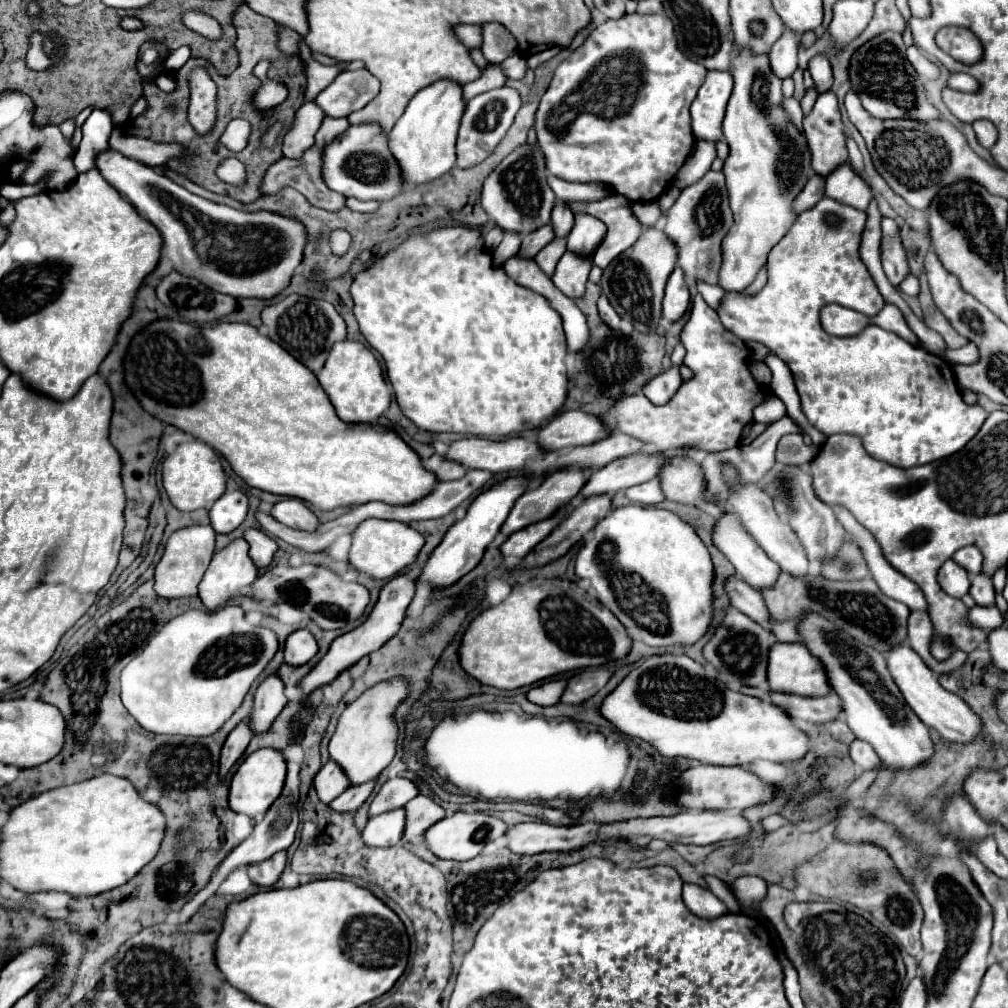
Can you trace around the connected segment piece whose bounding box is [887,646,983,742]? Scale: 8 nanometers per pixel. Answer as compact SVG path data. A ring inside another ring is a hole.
M897 646L889 652L887 658L887 668L895 680L895 684L899 686L899 690L903 692L907 704L913 708L913 712L917 712L917 716L933 730L937 730L945 740L953 740L953 742L971 742L973 738L983 734L983 726L981 720L977 718L977 714L973 714L973 710L969 710L969 704L965 704L955 692L945 690L935 672L929 670L929 666L925 666L925 662L921 660L921 656L909 648L909 646Z

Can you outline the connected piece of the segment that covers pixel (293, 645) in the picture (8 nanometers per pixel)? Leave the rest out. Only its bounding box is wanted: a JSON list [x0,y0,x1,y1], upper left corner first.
[285,630,319,666]

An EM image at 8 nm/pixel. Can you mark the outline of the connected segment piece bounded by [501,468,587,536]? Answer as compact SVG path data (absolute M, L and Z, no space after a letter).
M567 468L545 476L545 480L537 488L527 490L517 498L505 524L501 526L501 534L511 536L513 532L529 526L529 522L521 520L539 522L553 516L563 504L569 504L577 496L585 480L587 476L579 468Z

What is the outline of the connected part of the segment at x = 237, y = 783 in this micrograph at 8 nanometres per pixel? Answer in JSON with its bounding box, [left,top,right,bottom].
[229,748,287,818]

